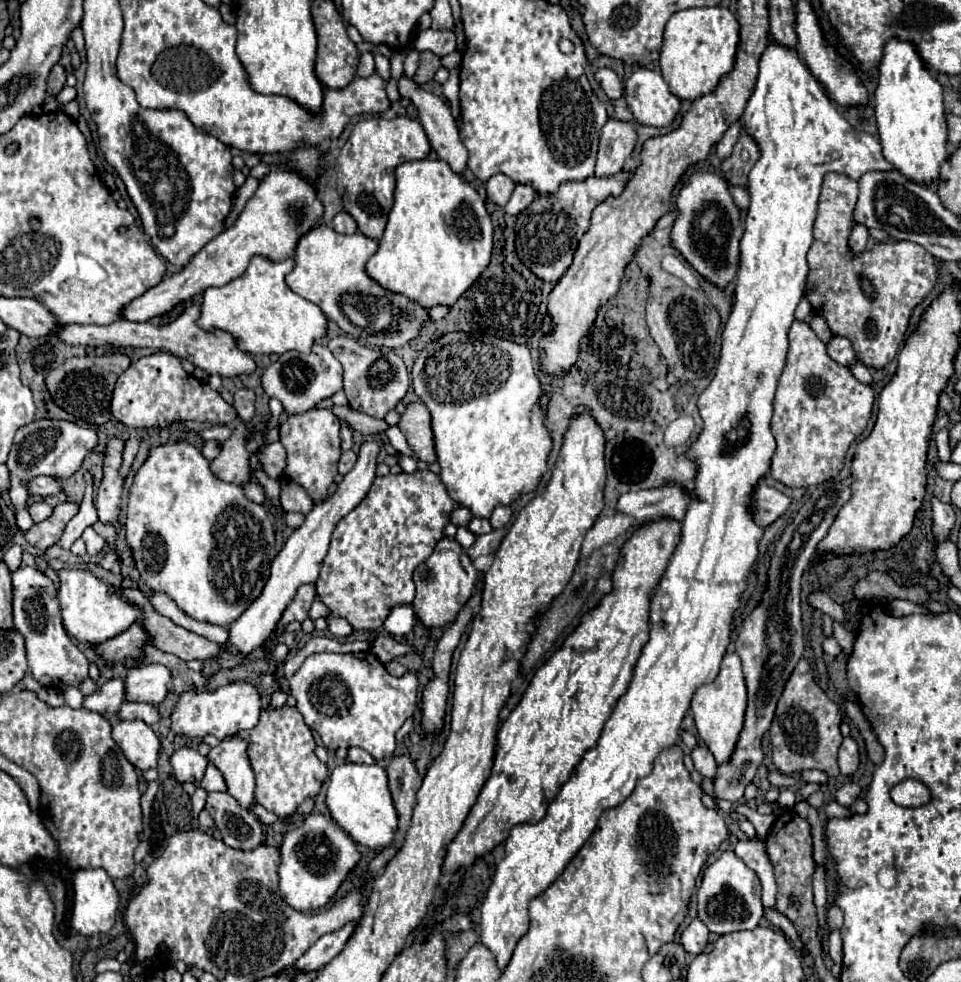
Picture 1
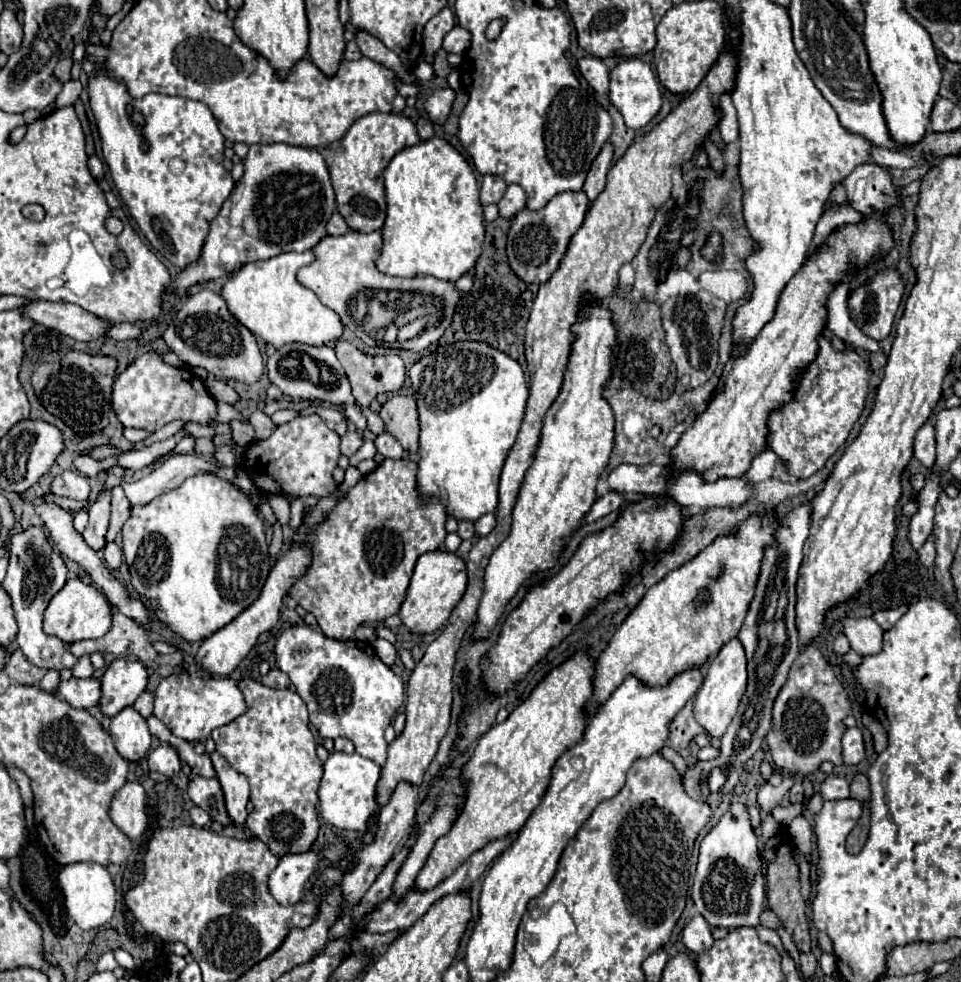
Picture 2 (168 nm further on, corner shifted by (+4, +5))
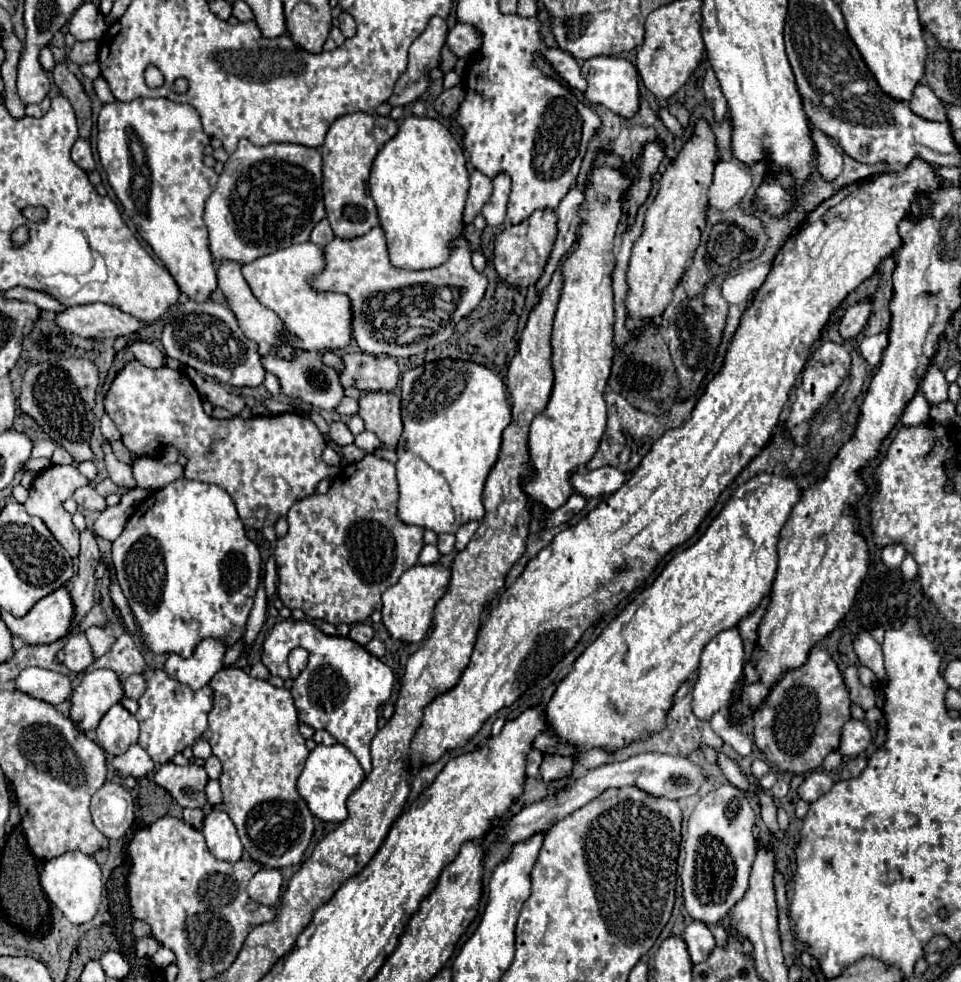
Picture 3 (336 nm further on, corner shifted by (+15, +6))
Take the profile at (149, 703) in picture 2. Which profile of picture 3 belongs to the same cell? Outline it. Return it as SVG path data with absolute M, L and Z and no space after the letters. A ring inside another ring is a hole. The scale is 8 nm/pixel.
M133 674L123 682L123 692L131 700L139 700L141 694L145 692L145 680L141 674Z

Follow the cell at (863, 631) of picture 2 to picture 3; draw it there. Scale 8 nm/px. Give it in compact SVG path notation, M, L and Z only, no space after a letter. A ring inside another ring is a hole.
M861 632L857 636L857 640L855 640L855 654L863 662L863 666L867 666L869 670L875 672L875 676L879 678L881 684L887 680L885 668L883 668L883 652L881 652L881 646L873 640L873 636L869 632Z

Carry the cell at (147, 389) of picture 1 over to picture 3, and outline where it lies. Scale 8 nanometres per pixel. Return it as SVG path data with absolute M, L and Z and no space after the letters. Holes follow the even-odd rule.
M139 360L129 362L113 380L107 396L105 396L105 412L111 416L111 420L117 424L121 432L121 440L137 458L157 458L163 454L163 446L175 446L179 454L187 456L187 464L183 470L183 478L217 484L225 488L237 506L237 512L245 524L245 528L263 530L265 526L273 526L279 518L285 518L289 508L307 496L313 496L317 490L317 484L325 478L335 478L339 468L329 466L323 462L321 454L325 448L323 436L319 428L299 414L277 414L277 416L253 416L253 418L241 418L233 416L229 420L217 420L213 416L207 416L203 412L203 402L199 392L195 390L193 382L185 378L181 370L171 370L169 366L161 366L157 370L151 370L143 366ZM217 424L223 424L229 428L229 432L223 432L223 438L219 438L219 432L213 432Z

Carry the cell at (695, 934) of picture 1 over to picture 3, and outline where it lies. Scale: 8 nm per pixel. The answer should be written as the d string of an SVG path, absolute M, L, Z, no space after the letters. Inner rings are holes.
M693 922L687 926L685 934L683 934L691 960L693 964L699 964L703 960L707 960L715 948L715 938L711 934L711 930L707 928L707 924L703 922Z

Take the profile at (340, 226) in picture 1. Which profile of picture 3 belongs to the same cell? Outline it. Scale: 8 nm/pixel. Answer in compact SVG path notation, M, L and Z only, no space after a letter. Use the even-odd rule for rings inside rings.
M323 218L323 220L313 228L313 232L311 232L311 242L317 244L317 246L321 246L321 248L327 246L333 238L335 238L335 234L333 234L327 218Z

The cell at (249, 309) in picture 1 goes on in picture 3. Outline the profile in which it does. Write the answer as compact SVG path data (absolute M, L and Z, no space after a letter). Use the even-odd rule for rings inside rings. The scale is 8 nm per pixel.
M305 242L281 248L269 256L261 256L243 266L243 276L251 286L253 296L273 310L293 334L293 344L305 350L343 350L349 346L353 336L353 312L351 300L337 292L315 292L311 278L323 272L325 254L323 248Z

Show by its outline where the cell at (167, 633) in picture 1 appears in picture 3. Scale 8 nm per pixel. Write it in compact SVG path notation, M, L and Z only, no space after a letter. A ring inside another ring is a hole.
M51 464L45 470L39 472L35 478L33 486L29 488L29 498L25 502L25 508L31 516L39 516L45 526L51 530L51 534L59 540L59 544L73 556L77 558L79 554L79 530L71 522L71 514L63 508L63 502L73 496L73 492L81 486L89 484L89 480L77 470L77 466L63 466L63 464Z

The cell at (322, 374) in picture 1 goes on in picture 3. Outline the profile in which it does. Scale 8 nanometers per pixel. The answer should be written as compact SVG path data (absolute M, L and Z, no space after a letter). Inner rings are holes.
M299 350L297 360L293 360L293 362L281 360L275 354L269 354L269 356L263 356L263 366L267 372L273 372L279 378L281 390L289 398L293 398L297 404L303 404L303 406L309 406L315 410L335 410L343 398L343 386L339 382L337 372L319 360L321 354L323 352L317 352L317 350L313 350L313 352Z

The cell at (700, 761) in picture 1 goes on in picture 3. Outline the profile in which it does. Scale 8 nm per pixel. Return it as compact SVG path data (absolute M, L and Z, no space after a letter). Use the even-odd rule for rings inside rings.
M719 754L719 768L733 786L737 786L739 790L749 790L749 782L741 774L741 768L731 758L727 758L725 754Z

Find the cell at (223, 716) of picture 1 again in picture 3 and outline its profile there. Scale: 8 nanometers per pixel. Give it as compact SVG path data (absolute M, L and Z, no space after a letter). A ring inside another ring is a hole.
M145 670L143 672L147 690L139 698L139 710L135 714L141 736L139 746L147 750L155 764L167 764L175 754L183 752L187 746L193 746L207 728L207 714L213 708L213 692L209 686L193 692L185 684L169 678L163 670Z

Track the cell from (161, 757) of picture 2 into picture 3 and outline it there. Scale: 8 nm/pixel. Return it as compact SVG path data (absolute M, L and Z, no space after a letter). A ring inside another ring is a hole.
M135 744L125 754L113 758L113 768L121 778L125 778L125 776L143 778L155 770L155 764L149 758L149 754L141 746Z

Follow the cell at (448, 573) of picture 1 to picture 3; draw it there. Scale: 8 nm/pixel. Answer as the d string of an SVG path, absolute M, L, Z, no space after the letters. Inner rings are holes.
M417 564L413 568L409 568L395 586L391 586L385 594L383 594L383 624L389 630L393 640L403 640L403 642L421 642L429 628L431 628L431 620L433 620L433 610L435 604L443 598L443 594L449 588L449 576L451 572L445 566L439 564Z

